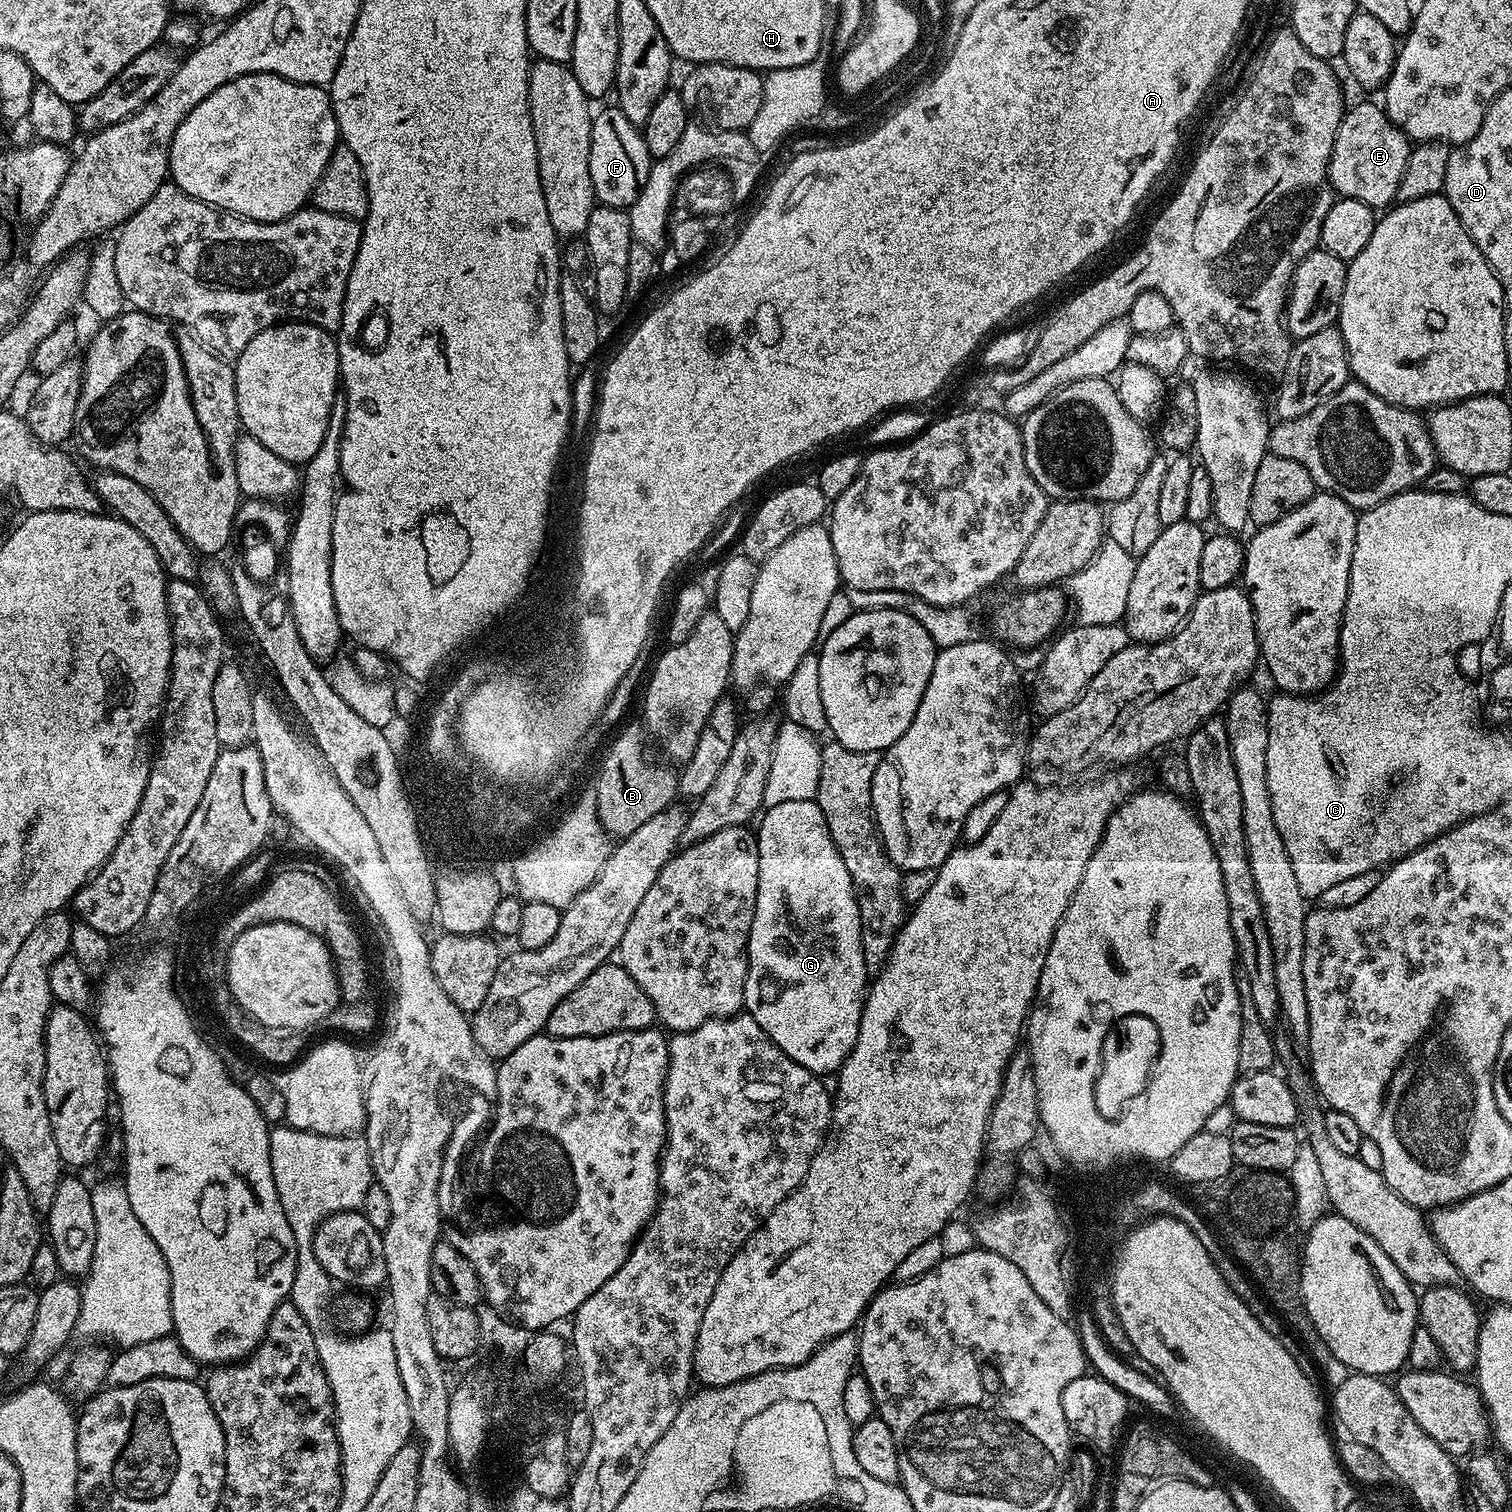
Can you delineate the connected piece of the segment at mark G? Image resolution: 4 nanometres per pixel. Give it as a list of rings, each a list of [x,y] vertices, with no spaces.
[[[815,800],[782,802],[778,806],[767,809],[759,820],[760,828],[755,829],[756,845],[758,846],[758,894],[754,906],[754,922],[750,926],[750,938],[748,939],[748,973],[744,987],[744,1012],[752,1016],[754,1022],[762,1026],[766,1035],[788,1057],[798,1062],[798,1066],[817,1074],[825,1074],[824,1072],[836,1074],[844,1064],[844,1059],[852,1053],[852,1047],[858,1038],[864,997],[870,984],[870,969],[862,954],[862,930],[860,929],[860,911],[856,901],[856,891],[850,874],[842,863],[842,854],[838,854],[834,846],[834,838],[830,838],[830,830],[826,830],[826,818],[822,818],[822,810]]]

